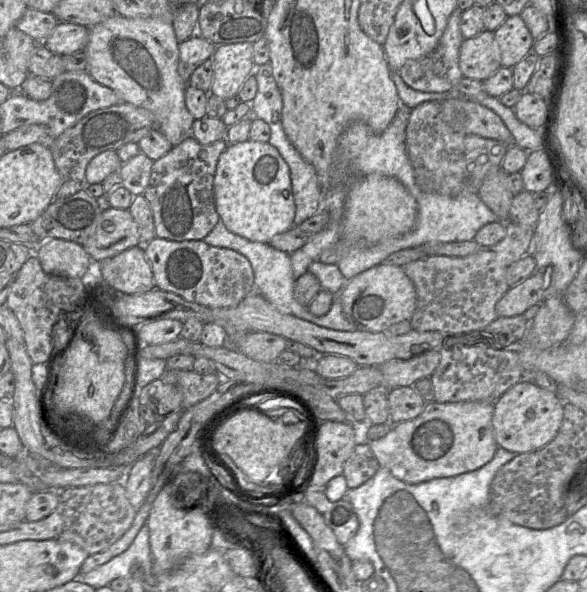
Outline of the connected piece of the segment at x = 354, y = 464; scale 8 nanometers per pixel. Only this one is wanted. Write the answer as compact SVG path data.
M369 443L357 444L344 464L343 473L348 489L357 488L372 478L380 464Z

